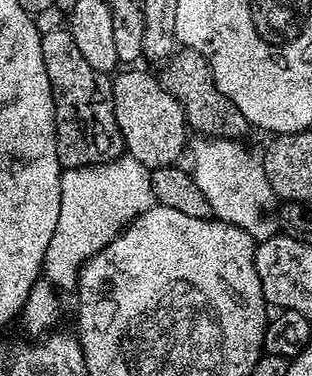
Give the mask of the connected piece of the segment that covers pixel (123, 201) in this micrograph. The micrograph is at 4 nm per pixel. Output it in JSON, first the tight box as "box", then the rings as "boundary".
{"box":[43,154,155,291],"boundary":[[[124,154],[121,158],[114,158],[102,165],[65,169],[61,178],[59,217],[45,253],[43,277],[46,277],[55,289],[63,291],[75,289],[83,264],[96,252],[102,251],[126,226],[144,211],[150,210],[153,205],[155,200],[150,170],[130,155]]]}

